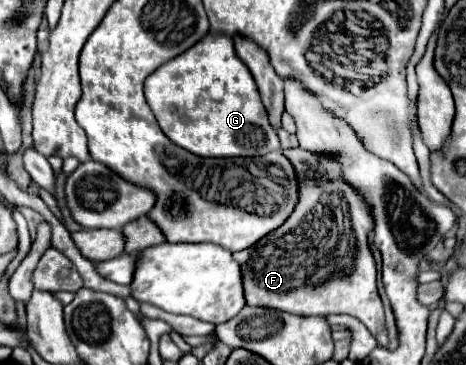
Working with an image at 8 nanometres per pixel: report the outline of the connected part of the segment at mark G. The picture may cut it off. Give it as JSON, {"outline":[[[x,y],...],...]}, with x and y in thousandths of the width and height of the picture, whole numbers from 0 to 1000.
{"outline":[[[442,90],[416,129],[386,145],[369,167],[339,184],[309,227],[309,260],[339,326],[352,370],[429,430],[558,430],[579,414],[601,414],[601,381],[579,342],[575,304],[562,288],[558,249],[532,184],[511,162],[498,101]]]}

